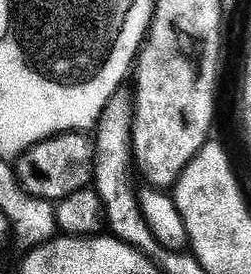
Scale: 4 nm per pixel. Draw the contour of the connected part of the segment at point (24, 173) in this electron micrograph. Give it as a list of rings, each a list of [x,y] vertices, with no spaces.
[[[84,132],[59,133],[39,141],[29,148],[26,153],[16,158],[16,184],[30,198],[37,198],[52,203],[63,200],[67,195],[86,188],[93,181],[93,163],[95,160],[95,145],[89,141]]]

